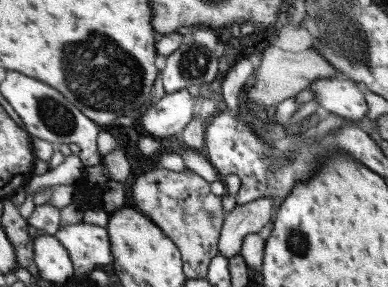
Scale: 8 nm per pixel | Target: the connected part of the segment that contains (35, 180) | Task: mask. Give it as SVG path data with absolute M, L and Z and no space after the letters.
M64 156L64 160L48 170L46 174L42 176L30 176L30 184L26 188L26 192L30 190L36 190L40 186L72 186L74 182L78 182L82 178L82 170L84 170L84 164L78 160L78 156Z

